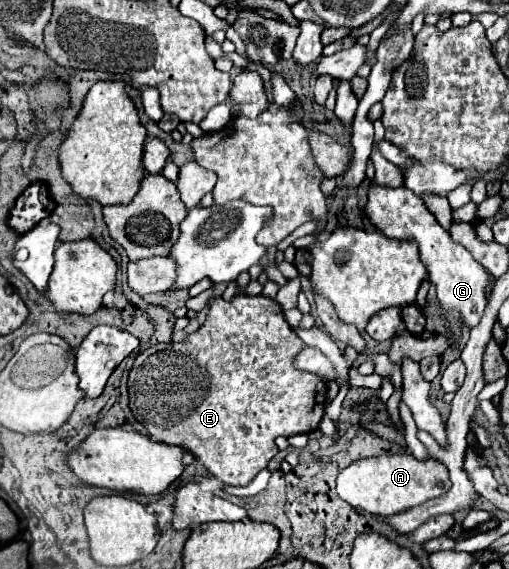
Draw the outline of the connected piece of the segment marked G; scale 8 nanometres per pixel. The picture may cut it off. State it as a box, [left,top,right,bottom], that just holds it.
[365,184,493,328]

